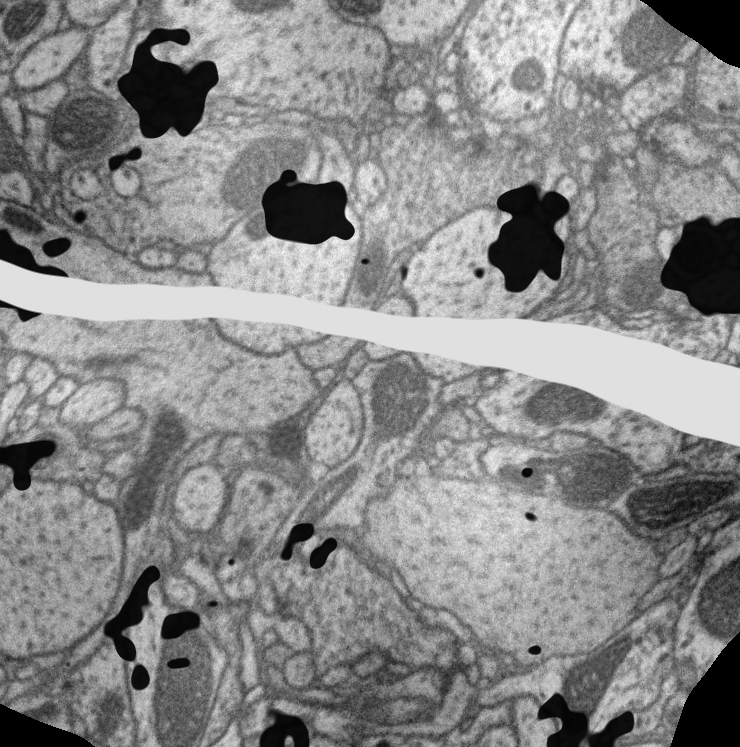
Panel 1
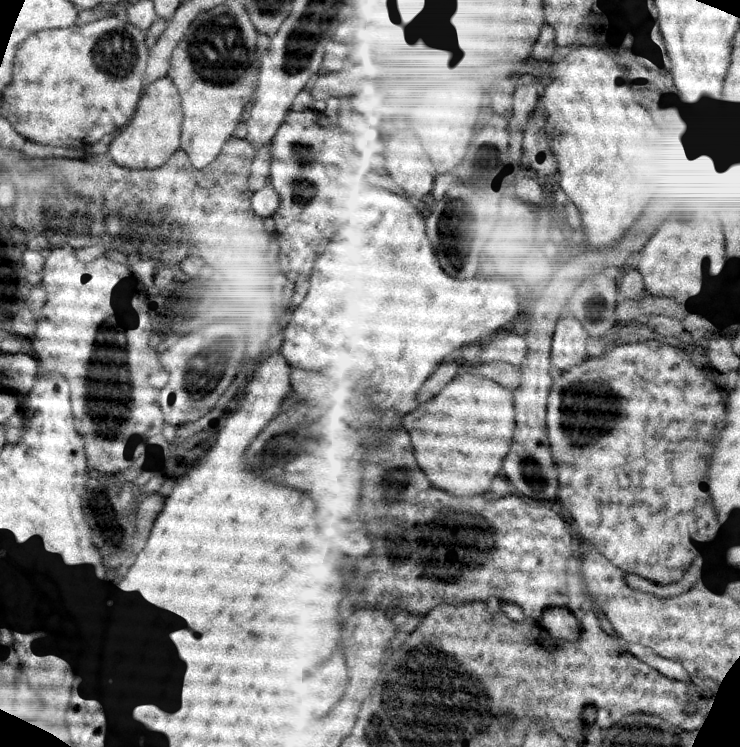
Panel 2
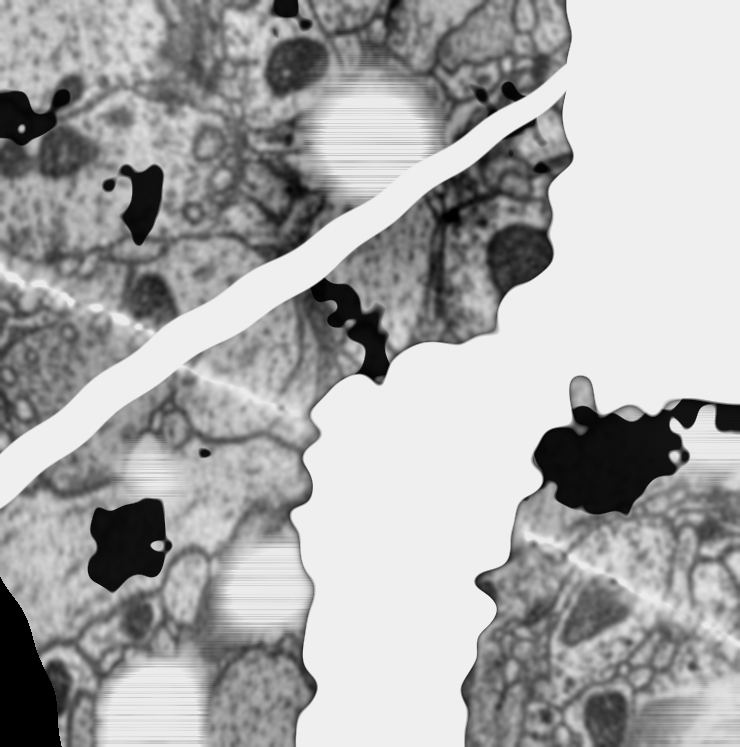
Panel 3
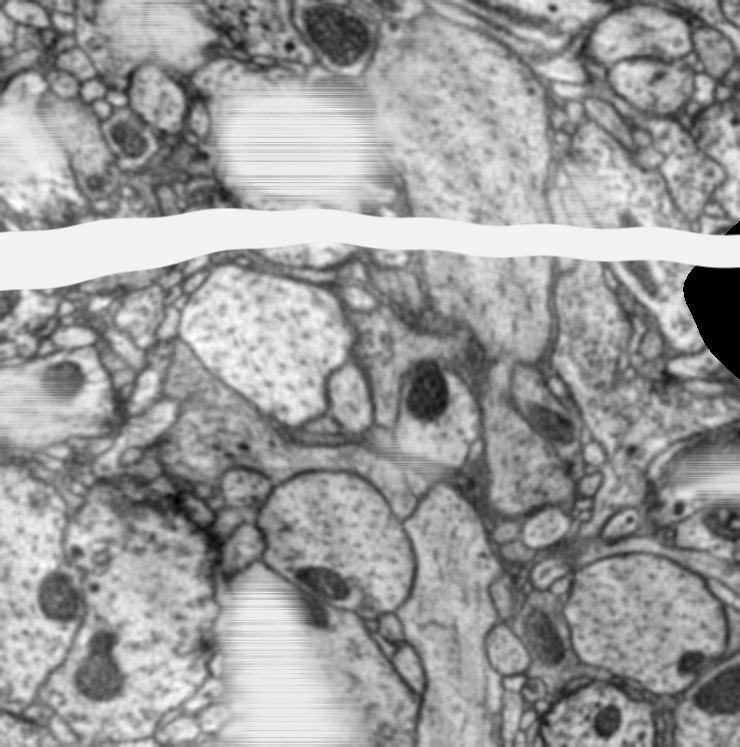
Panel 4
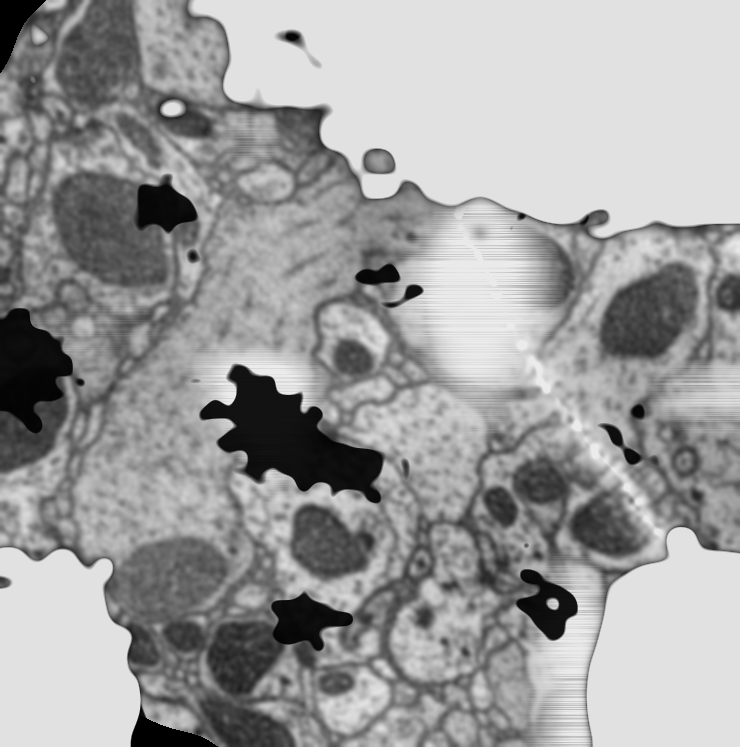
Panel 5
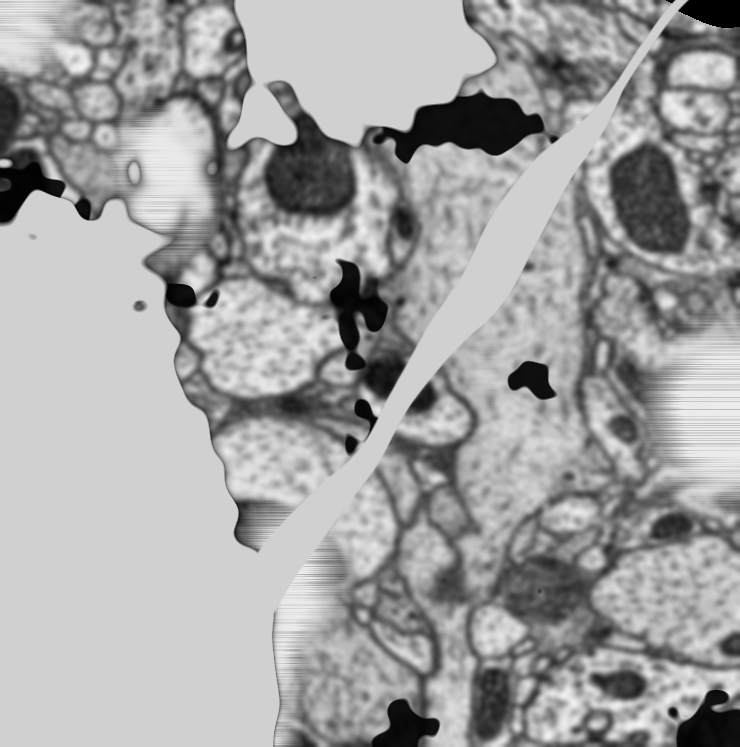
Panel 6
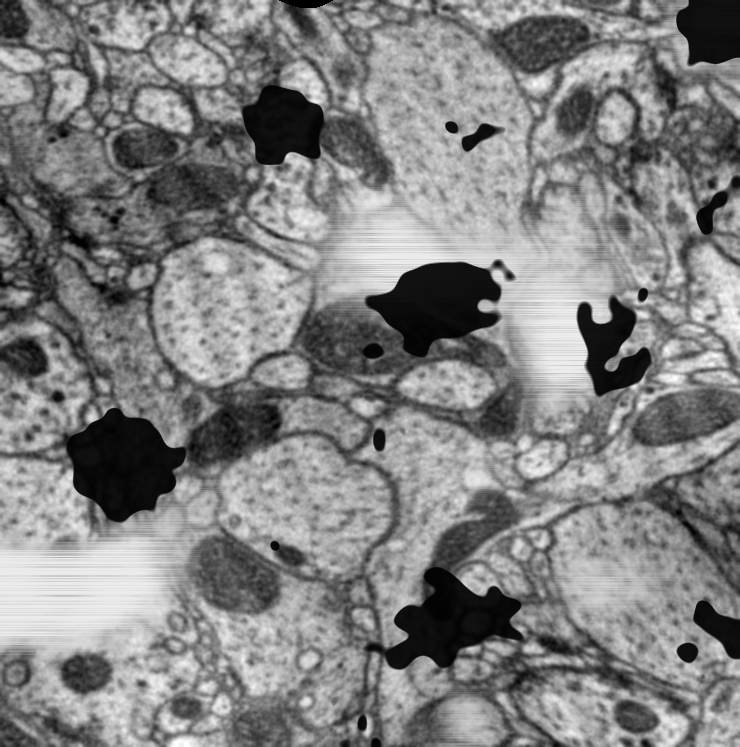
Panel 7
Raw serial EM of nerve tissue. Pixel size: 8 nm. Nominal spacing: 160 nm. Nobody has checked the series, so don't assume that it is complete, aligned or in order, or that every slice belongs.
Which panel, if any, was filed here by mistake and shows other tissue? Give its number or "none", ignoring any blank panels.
2

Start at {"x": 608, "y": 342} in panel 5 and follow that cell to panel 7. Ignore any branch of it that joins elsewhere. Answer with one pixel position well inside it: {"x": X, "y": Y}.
{"x": 101, "y": 670}

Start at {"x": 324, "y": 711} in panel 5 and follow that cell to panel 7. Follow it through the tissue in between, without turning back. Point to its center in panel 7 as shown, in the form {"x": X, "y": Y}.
{"x": 184, "y": 60}

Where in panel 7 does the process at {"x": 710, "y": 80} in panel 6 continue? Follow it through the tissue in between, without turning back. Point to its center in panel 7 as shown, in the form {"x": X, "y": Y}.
{"x": 570, "y": 111}

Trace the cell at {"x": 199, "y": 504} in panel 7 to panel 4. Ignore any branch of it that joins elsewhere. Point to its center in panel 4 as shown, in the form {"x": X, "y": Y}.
{"x": 244, "y": 547}

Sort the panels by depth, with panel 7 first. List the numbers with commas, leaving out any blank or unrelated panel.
7, 1, 4, 3, 6, 5

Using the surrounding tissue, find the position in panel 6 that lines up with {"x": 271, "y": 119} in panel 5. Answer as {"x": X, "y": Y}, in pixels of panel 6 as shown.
{"x": 585, "y": 573}

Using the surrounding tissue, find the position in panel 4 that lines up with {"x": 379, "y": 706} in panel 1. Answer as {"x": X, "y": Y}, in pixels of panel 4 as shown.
{"x": 641, "y": 265}

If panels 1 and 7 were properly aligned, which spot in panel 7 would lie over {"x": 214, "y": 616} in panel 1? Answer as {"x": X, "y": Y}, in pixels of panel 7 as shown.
{"x": 626, "y": 413}

